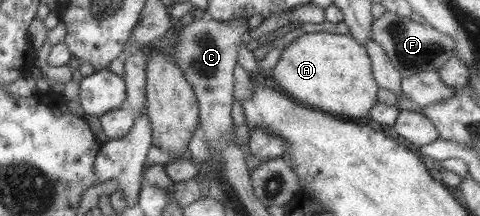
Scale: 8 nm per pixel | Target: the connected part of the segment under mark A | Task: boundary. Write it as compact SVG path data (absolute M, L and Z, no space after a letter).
M314 29L299 34L291 42L281 45L279 58L270 75L281 92L297 103L344 119L369 114L379 90L365 47L349 33L335 34Z

